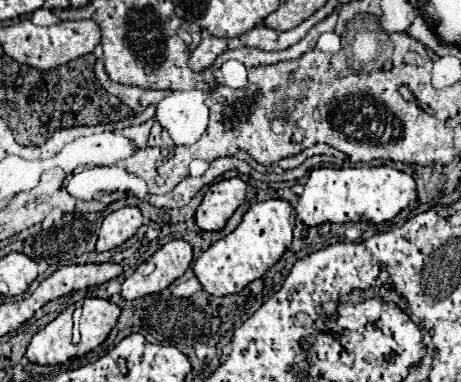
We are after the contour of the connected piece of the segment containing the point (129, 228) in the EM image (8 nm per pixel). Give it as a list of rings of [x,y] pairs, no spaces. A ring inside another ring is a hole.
[[[122,207],[110,213],[100,227],[96,251],[110,251],[122,245],[140,229],[140,225],[142,225],[142,213],[138,207]]]

